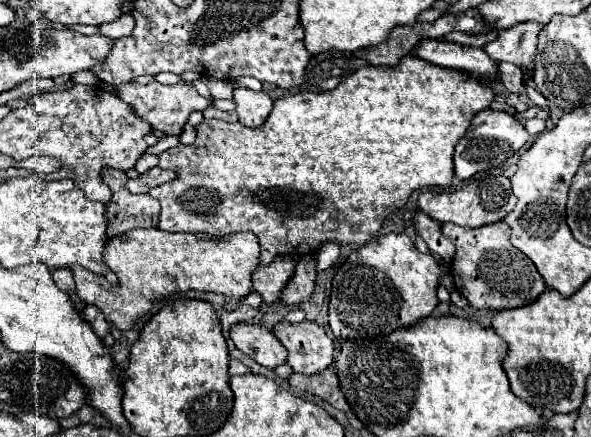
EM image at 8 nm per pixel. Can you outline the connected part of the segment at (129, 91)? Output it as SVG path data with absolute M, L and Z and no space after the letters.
M127 82L117 88L117 94L121 100L125 100L137 112L137 116L147 120L155 130L161 130L163 134L171 134L171 136L179 136L183 132L183 126L187 124L187 118L191 112L203 112L205 108L211 106L211 102L207 98L199 96L191 86L187 86L183 82L179 82L175 86L163 86L157 82L141 86L141 84Z

